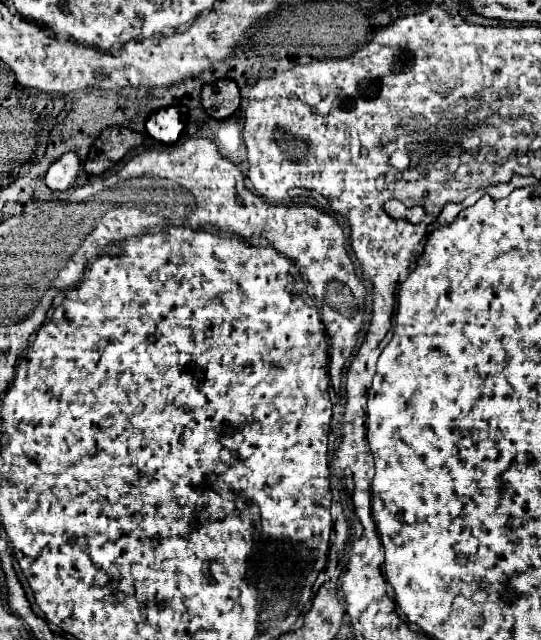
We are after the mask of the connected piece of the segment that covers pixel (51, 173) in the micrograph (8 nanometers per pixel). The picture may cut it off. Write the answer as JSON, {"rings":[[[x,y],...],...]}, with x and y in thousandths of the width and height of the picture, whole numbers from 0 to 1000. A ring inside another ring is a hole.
{"rings":[[[137,238],[115,241],[85,269],[85,291],[92,297],[126,297],[126,291],[140,281],[148,266],[148,250]]]}

